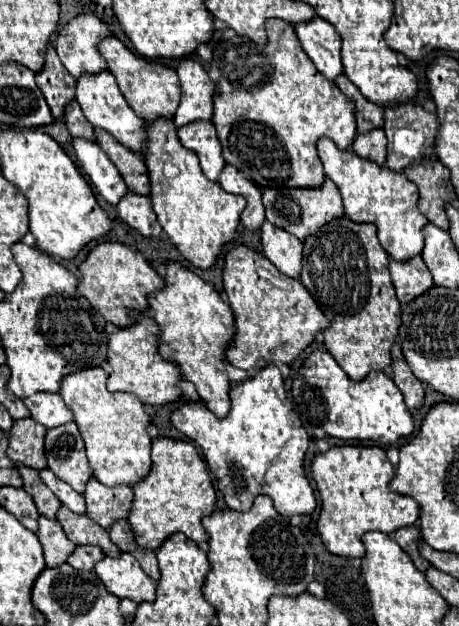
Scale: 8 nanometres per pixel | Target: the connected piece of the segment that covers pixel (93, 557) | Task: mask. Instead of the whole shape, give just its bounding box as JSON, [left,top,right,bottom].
[68,545,104,571]

